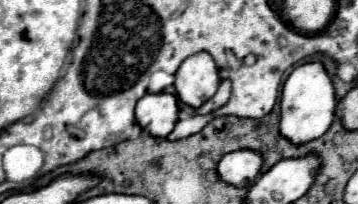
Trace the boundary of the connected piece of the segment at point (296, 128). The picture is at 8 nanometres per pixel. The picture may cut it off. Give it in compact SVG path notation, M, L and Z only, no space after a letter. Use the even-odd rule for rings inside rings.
M310 62L294 68L294 72L284 82L282 98L280 98L282 136L286 136L286 140L290 140L292 144L306 144L310 140L320 138L334 122L336 102L338 100L334 98L334 86L320 62Z

